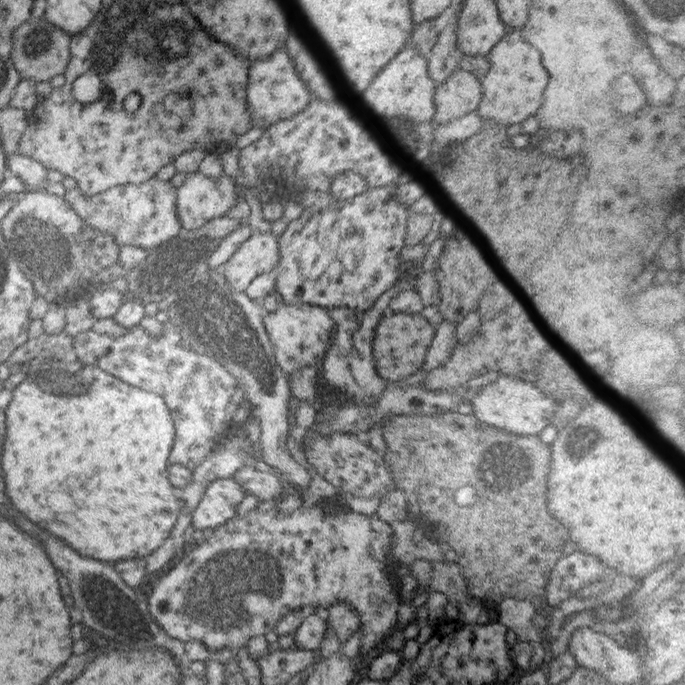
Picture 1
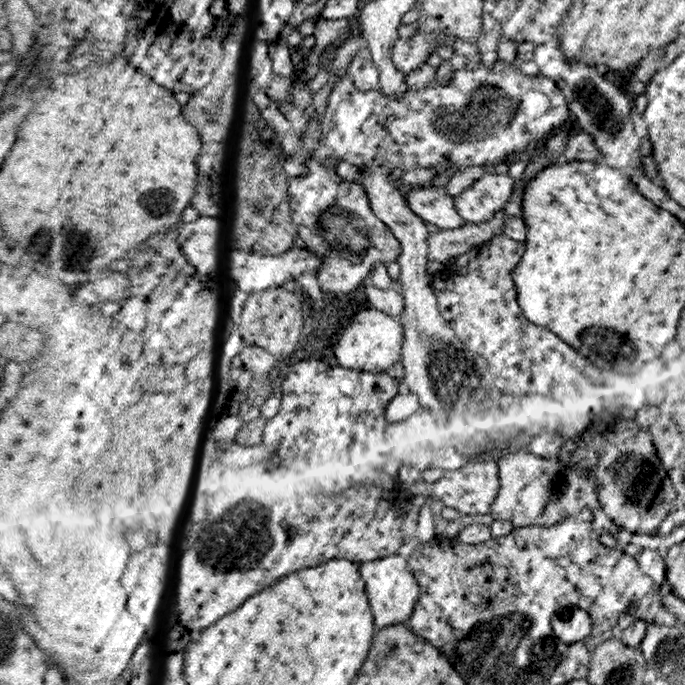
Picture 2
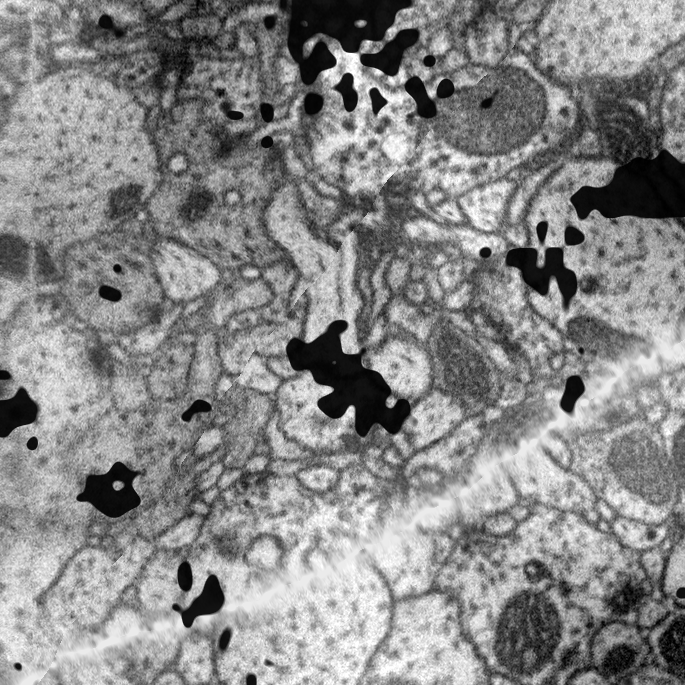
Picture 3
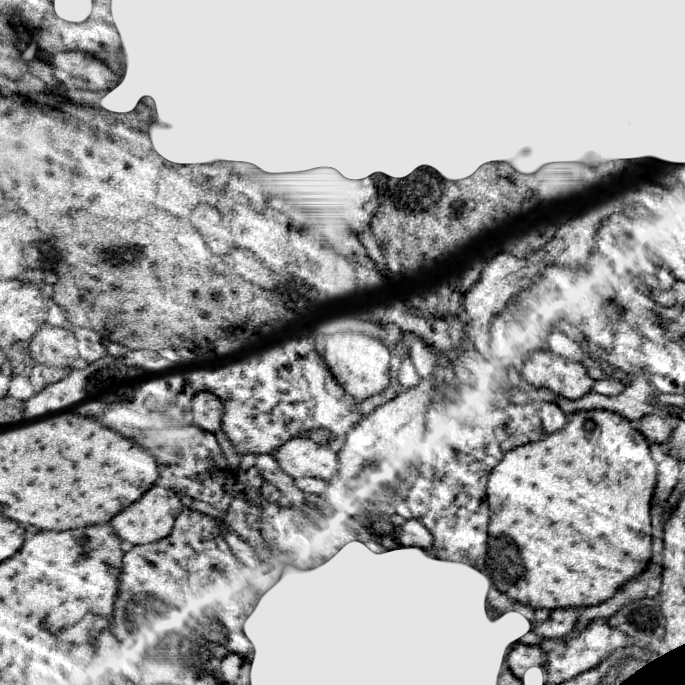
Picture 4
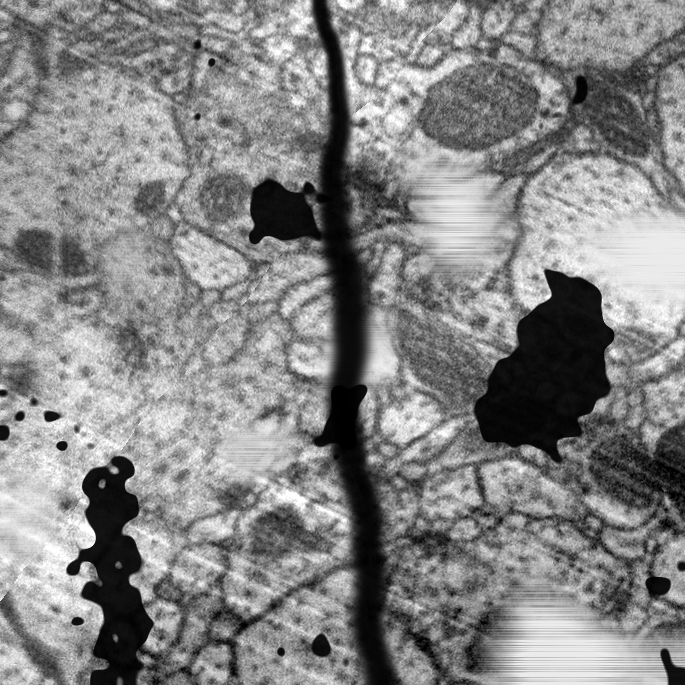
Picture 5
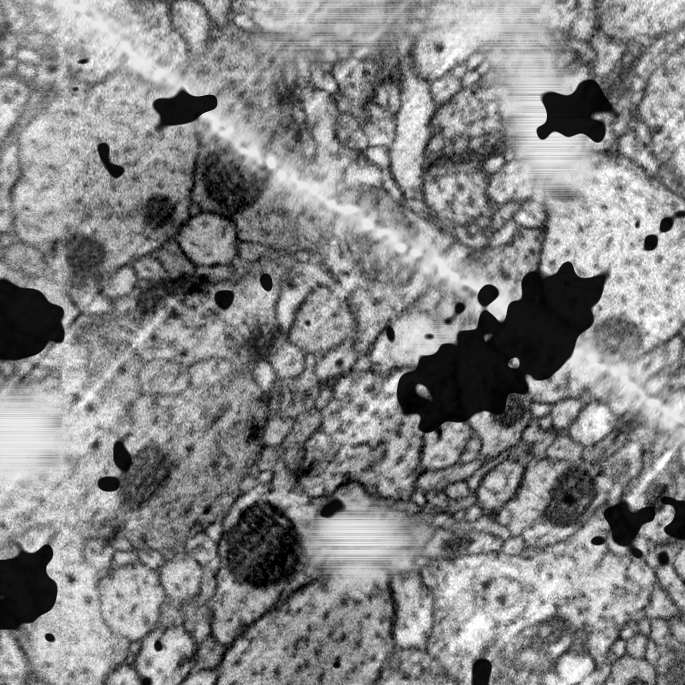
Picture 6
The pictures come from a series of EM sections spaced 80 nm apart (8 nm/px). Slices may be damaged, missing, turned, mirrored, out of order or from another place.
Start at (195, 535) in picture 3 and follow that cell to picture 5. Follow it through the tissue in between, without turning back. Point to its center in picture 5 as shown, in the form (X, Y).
(220, 527)

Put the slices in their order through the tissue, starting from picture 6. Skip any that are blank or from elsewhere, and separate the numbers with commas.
6, 4, 2, 1, 5, 3

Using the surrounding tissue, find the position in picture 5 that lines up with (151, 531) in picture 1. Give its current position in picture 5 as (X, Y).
(556, 176)

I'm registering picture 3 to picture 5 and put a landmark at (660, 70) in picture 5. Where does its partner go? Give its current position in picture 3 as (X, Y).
(665, 75)

